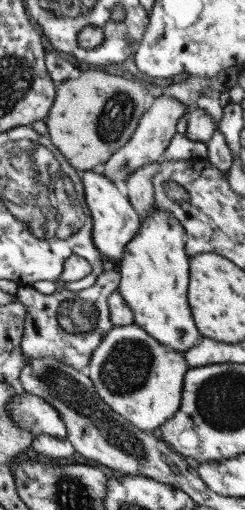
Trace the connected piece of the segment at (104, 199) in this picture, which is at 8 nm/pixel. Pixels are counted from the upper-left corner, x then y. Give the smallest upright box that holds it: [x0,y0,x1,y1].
[79,169,140,264]

